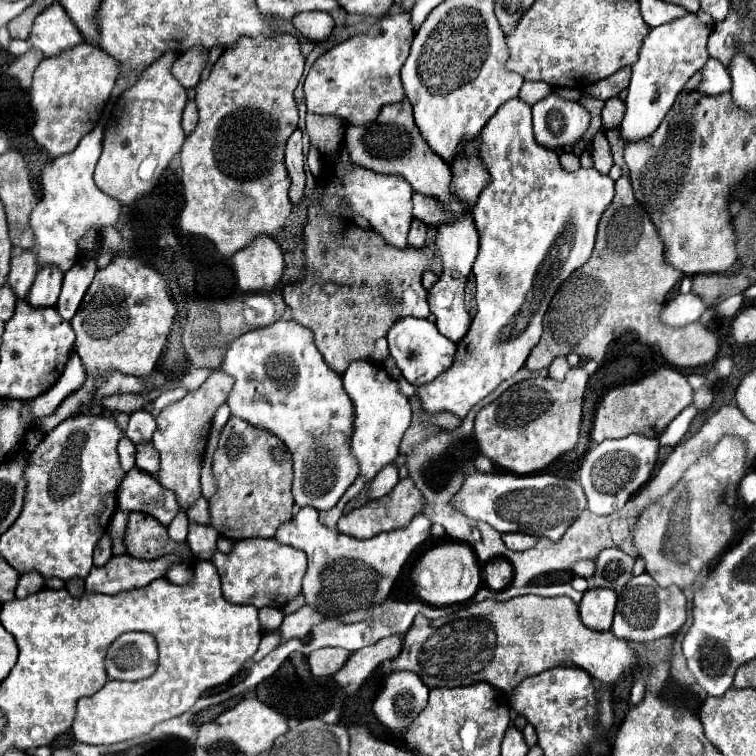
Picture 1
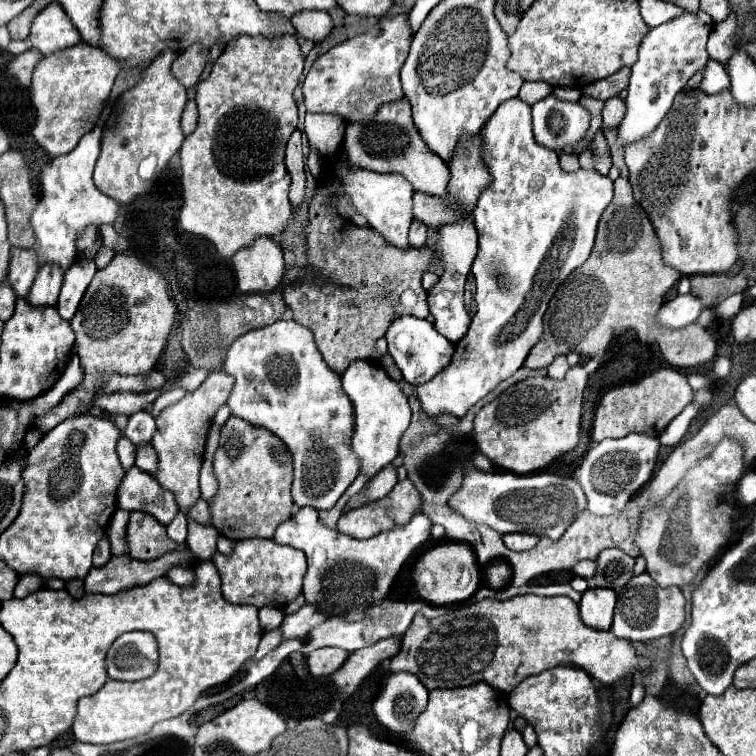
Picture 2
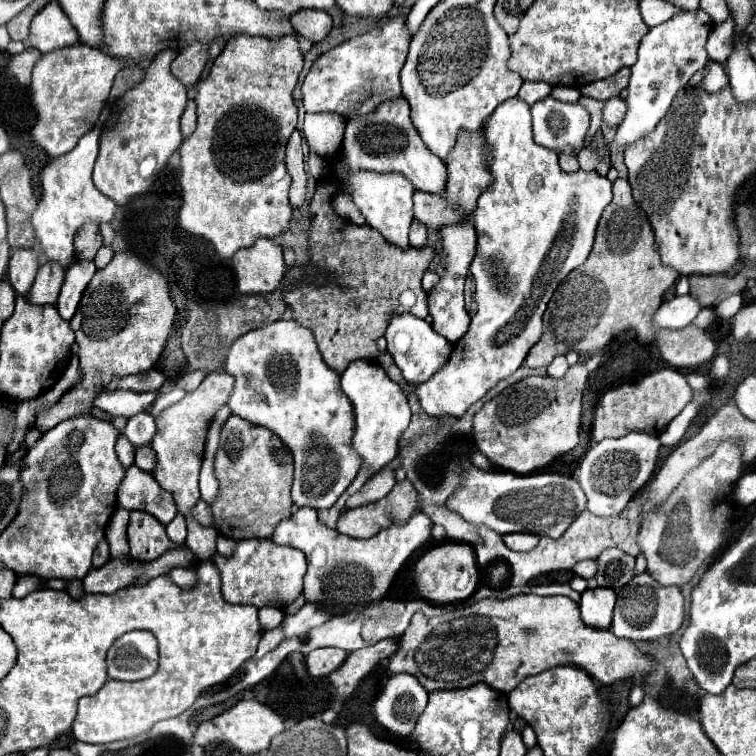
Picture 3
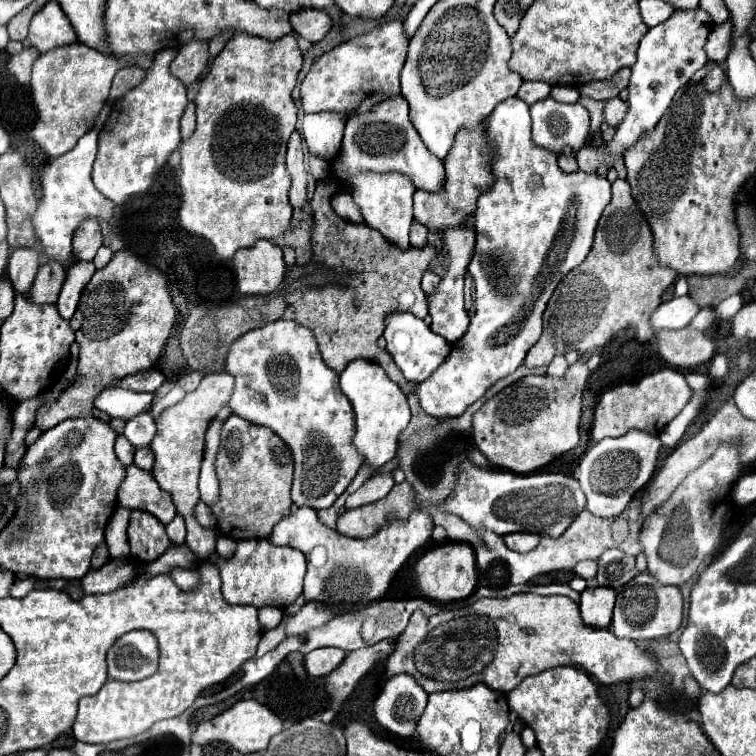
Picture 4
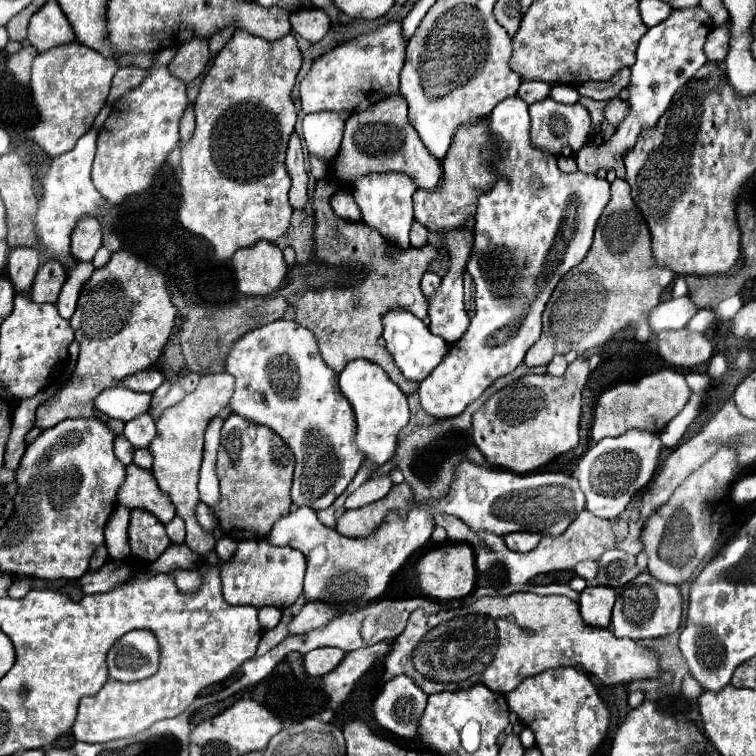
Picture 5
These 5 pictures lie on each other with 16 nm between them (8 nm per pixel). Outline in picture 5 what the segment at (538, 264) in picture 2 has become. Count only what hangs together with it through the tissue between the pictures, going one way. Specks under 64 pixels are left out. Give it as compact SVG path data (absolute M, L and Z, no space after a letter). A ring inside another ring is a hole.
M518 96L500 102L488 116L488 126L498 148L498 162L494 164L498 180L478 198L478 210L474 214L476 244L468 260L468 272L476 284L476 314L468 332L450 348L448 356L444 356L444 364L440 364L428 380L420 382L418 388L422 408L436 418L462 414L466 406L480 398L488 386L522 364L528 348L536 344L542 334L542 312L552 290L560 278L570 268L578 266L588 254L596 222L610 202L610 182L606 178L584 172L564 174L558 168L554 154L540 150L530 142L528 104Z

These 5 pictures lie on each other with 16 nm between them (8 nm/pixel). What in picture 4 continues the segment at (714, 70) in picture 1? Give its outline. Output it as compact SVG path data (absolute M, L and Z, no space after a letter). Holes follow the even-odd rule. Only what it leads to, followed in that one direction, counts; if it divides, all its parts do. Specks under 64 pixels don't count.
M712 62L712 70L706 74L706 78L702 80L702 84L704 84L704 88L706 88L706 90L710 90L710 92L716 92L716 90L720 90L724 84L728 84L724 68L722 68L720 64Z

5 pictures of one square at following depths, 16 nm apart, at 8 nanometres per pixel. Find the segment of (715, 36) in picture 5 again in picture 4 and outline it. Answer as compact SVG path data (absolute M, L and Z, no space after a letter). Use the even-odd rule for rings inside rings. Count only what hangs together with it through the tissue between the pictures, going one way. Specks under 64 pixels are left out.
M726 20L720 26L714 26L714 30L710 32L708 42L706 42L708 60L722 64L728 58L728 54L732 50L732 26L734 26L732 20Z

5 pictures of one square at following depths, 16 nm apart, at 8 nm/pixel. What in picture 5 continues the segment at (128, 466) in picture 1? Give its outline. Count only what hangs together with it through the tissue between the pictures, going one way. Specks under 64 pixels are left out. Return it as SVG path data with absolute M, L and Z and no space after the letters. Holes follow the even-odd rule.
M118 436L116 440L114 440L114 452L116 452L116 456L128 466L128 464L132 464L132 456L134 456L134 446L124 438L124 436Z

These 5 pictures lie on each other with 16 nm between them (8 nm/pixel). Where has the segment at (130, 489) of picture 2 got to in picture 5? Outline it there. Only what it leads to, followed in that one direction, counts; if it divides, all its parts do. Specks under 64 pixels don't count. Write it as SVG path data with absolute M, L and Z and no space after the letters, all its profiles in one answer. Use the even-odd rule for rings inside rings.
M134 464L126 466L126 480L118 490L118 502L130 510L146 510L162 524L168 524L176 516L170 496L158 488L152 472Z

